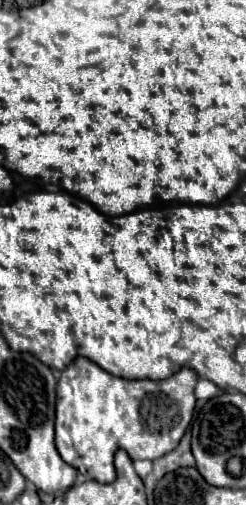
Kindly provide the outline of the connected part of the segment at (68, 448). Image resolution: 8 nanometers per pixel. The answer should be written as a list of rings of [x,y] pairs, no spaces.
[[[78,356],[56,386],[56,448],[62,460],[76,468],[80,462],[92,480],[108,484],[114,480],[112,458],[118,448],[124,448],[132,460],[156,460],[168,454],[178,446],[192,420],[196,382],[198,376],[192,368],[182,368],[160,382],[124,380]]]

